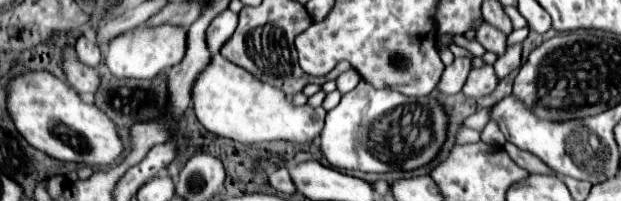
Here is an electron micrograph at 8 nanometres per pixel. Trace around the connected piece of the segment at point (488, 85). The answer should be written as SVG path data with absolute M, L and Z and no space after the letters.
M482 66L482 68L474 68L470 74L468 74L468 80L462 88L464 96L470 96L470 98L480 98L480 96L486 96L490 94L498 84L498 78L494 74L494 68L492 66Z

